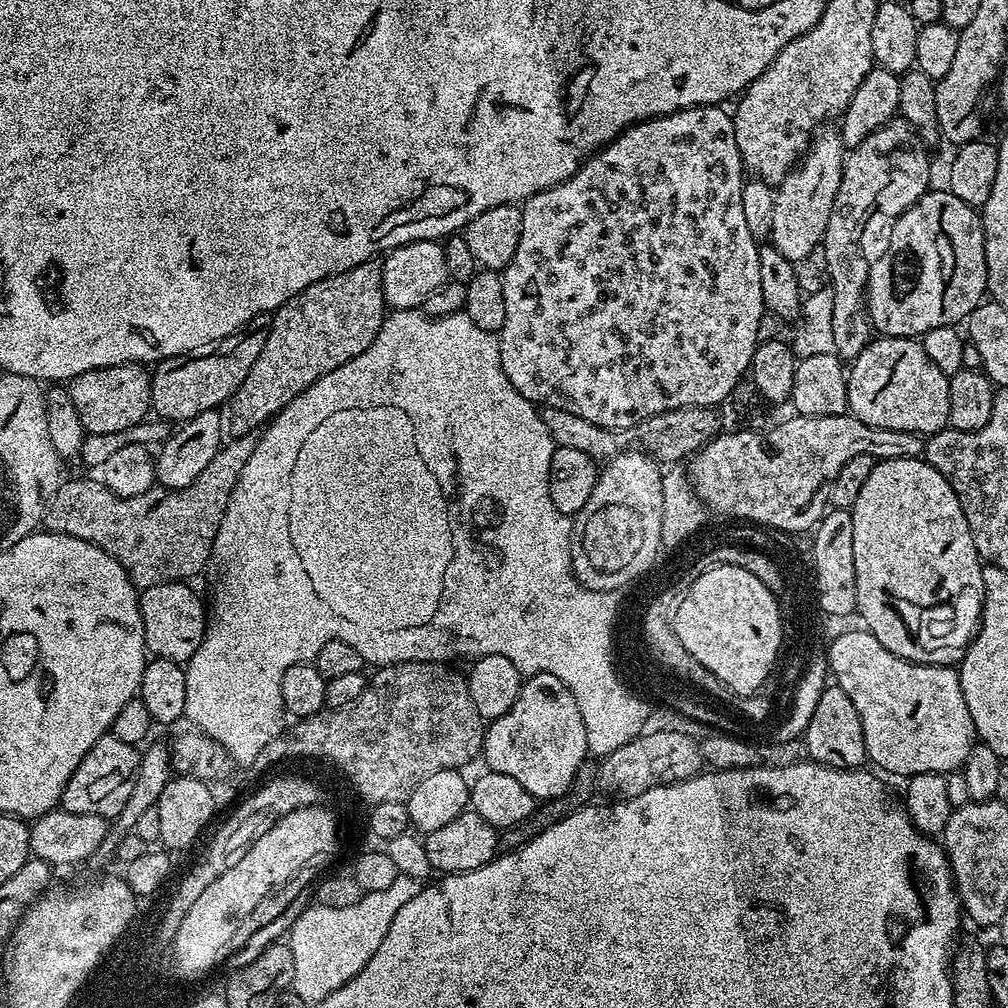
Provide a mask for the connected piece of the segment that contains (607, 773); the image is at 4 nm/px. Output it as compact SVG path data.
M672 728L651 730L636 736L626 746L618 746L609 756L603 757L598 764L598 784L610 795L620 800L629 800L638 794L646 794L646 790L654 790L658 786L677 784L698 776L702 771L700 745L697 737L687 736L684 732L675 732Z

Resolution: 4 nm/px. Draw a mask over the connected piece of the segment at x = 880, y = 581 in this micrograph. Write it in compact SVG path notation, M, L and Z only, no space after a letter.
M894 458L893 460L879 461L874 470L870 472L870 478L866 478L862 490L858 490L858 502L854 502L851 508L854 518L854 578L856 579L856 606L858 616L864 619L863 627L890 650L890 654L898 654L898 658L906 658L915 664L943 664L955 665L964 656L968 645L972 643L973 635L980 622L980 610L984 607L984 583L982 582L982 561L976 552L974 538L970 534L970 526L966 522L966 514L958 502L958 494L930 466L927 460L921 458Z

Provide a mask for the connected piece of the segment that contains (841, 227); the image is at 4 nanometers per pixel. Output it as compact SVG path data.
M893 118L889 120L888 123L882 125L878 130L874 130L874 134L867 136L857 148L851 149L851 151L845 155L844 169L842 169L842 182L838 186L838 194L834 198L834 210L830 210L830 222L826 222L826 234L824 235L824 243L822 245L822 253L824 252L824 260L830 276L828 282L834 294L833 334L837 346L837 355L840 356L841 359L855 359L872 338L871 320L864 311L870 270L870 266L867 264L868 258L865 258L864 255L866 255L867 252L872 252L871 254L883 253L886 248L886 230L891 229L894 221L910 206L914 206L918 202L918 198L922 198L924 193L929 191L928 152L924 147L926 147L925 141L918 135L917 129L911 128L905 120Z

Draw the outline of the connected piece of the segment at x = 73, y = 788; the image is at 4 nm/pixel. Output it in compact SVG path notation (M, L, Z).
M111 734L98 738L98 742L90 746L82 762L78 762L78 770L74 770L70 782L66 782L66 790L60 799L63 811L115 818L122 806L126 806L130 790L134 790L134 778L138 778L140 757L137 745L118 742L118 738Z

